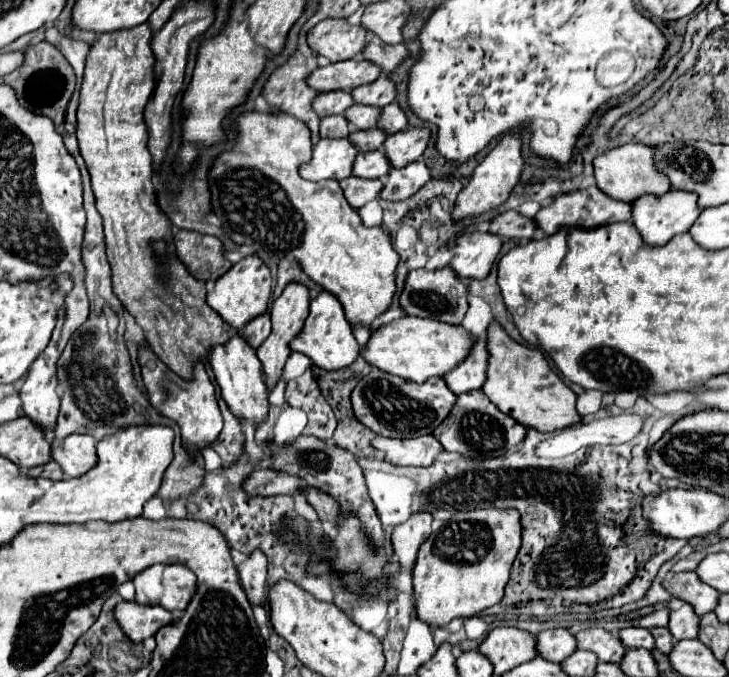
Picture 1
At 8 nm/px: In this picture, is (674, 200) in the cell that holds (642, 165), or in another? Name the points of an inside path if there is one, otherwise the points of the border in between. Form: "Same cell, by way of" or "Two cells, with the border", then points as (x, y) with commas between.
Two cells, with the border (630, 203), (631, 201), (634, 201), (635, 199), (637, 199), (637, 197), (640, 197), (641, 195), (662, 195), (663, 193), (670, 191), (672, 188)

